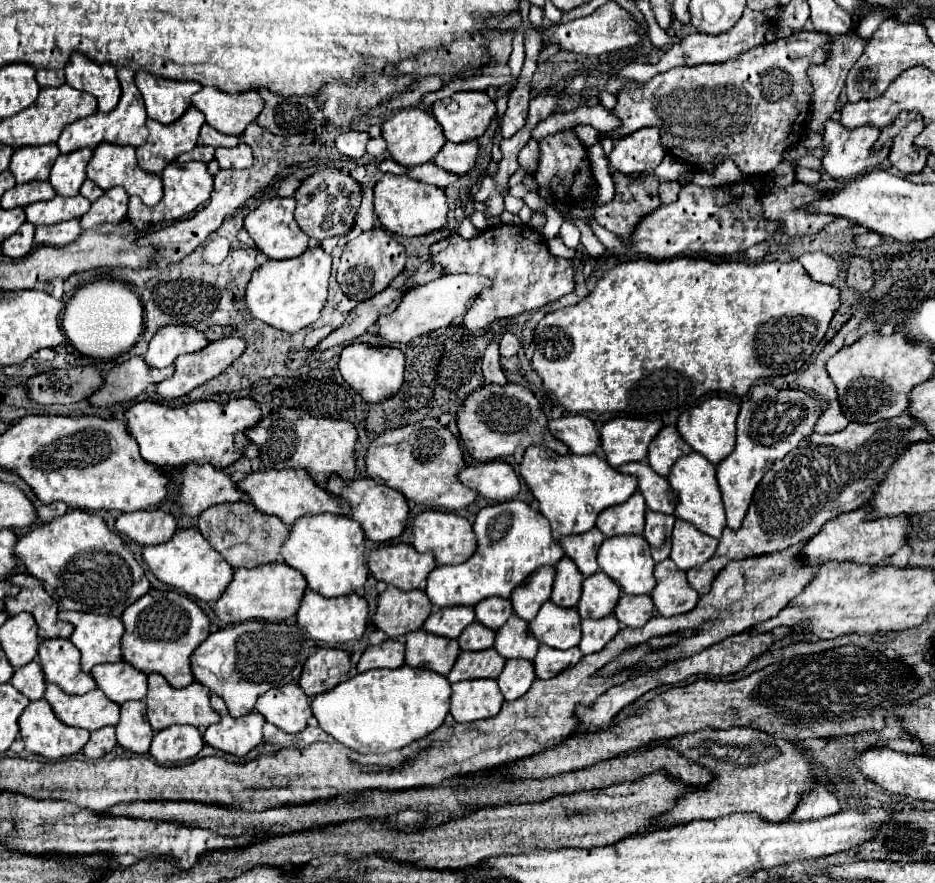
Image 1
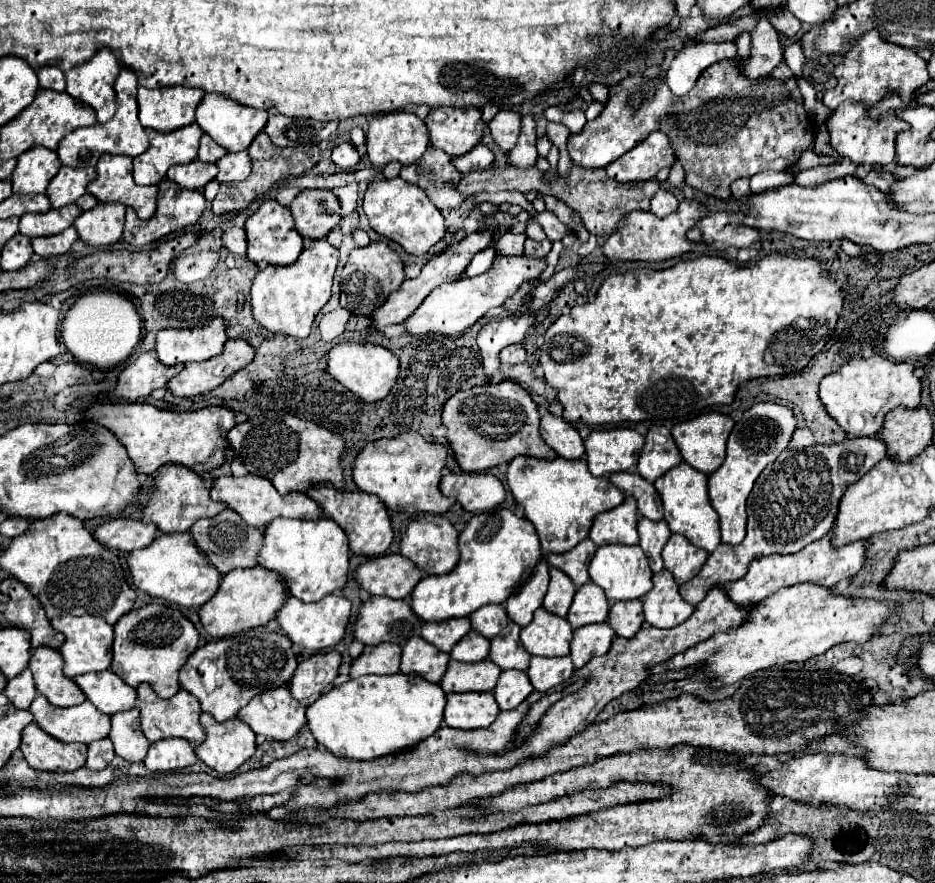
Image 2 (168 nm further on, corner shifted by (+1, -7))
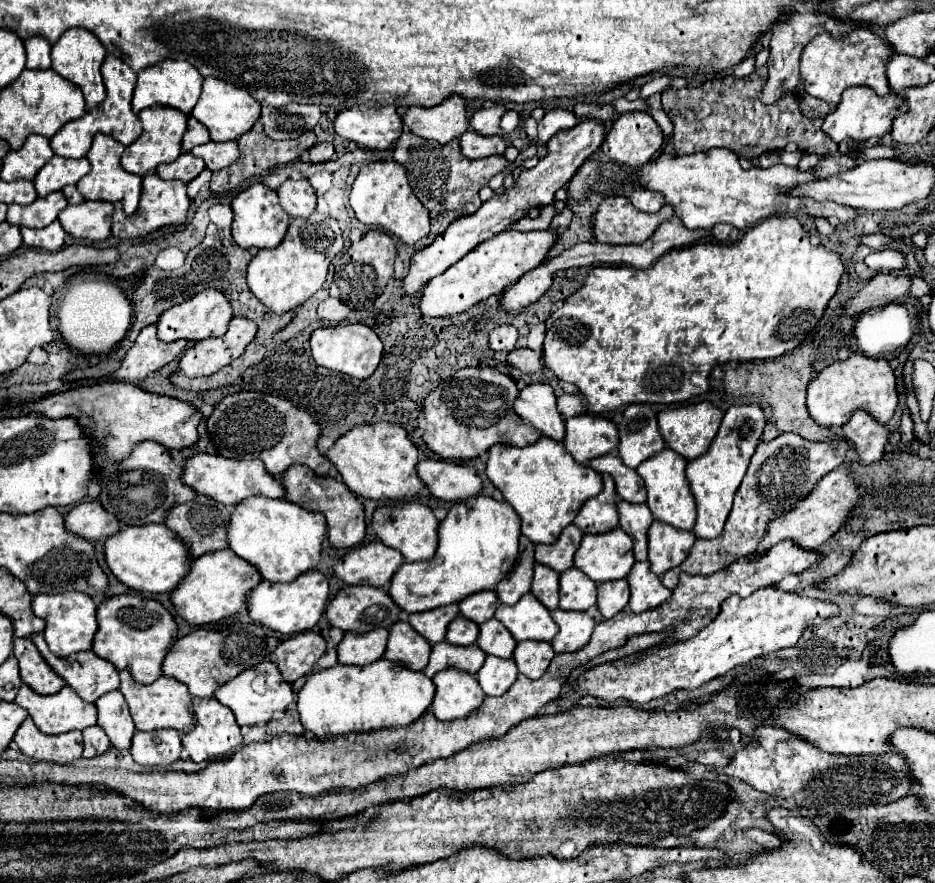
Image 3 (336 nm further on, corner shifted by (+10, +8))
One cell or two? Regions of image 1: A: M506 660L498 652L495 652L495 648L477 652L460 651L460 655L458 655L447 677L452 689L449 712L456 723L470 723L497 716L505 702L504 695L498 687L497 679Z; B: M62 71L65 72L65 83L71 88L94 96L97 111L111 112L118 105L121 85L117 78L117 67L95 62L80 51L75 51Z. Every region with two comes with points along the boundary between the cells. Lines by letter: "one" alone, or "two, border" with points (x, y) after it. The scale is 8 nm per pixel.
A: two, border (496, 679), (463, 679), (451, 685)
B: one

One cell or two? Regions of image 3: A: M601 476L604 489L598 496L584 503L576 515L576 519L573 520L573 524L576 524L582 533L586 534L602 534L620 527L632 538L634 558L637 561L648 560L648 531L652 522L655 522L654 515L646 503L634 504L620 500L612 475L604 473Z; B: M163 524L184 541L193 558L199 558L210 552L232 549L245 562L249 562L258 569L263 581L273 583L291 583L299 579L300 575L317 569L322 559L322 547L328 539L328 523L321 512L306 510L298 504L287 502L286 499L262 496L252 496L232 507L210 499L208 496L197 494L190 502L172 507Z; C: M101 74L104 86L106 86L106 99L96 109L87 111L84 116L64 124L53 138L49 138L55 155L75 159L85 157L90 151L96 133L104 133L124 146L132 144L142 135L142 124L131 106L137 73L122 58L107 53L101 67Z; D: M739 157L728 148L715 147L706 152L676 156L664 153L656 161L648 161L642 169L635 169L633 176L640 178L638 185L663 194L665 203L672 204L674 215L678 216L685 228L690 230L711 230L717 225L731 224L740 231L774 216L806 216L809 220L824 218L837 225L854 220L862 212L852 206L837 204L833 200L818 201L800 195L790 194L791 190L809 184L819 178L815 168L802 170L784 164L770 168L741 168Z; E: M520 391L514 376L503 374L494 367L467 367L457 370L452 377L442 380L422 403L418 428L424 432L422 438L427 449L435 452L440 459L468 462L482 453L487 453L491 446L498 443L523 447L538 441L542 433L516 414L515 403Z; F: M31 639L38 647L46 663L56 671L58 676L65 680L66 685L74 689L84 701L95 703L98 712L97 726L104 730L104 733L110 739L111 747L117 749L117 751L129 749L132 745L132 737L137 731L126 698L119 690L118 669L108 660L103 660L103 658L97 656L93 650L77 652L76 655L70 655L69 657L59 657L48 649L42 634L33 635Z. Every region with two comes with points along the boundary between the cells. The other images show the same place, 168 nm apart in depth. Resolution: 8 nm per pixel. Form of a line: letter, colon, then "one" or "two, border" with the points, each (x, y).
A: two, border (619, 499), (617, 502), (617, 514), (620, 526)
B: two, border (234, 507), (231, 511), (227, 527), (229, 548)
C: one
D: one
E: one
F: two, border (118, 689), (107, 691), (95, 703)

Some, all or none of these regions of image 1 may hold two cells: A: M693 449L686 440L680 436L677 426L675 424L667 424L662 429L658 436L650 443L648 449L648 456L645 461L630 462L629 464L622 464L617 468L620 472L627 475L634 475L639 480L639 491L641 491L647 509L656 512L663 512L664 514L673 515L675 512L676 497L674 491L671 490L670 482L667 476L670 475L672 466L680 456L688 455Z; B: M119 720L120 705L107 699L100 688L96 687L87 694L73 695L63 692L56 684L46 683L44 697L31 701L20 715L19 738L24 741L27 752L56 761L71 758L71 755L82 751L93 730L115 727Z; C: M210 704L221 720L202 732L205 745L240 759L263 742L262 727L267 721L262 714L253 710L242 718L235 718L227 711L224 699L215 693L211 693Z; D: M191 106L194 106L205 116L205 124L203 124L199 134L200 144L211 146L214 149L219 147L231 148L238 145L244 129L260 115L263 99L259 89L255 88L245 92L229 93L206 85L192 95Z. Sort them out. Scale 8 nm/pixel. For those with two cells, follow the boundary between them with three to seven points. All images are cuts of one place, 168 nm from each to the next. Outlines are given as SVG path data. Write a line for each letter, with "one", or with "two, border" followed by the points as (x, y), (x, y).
A: two, border (647, 460), (647, 463), (655, 471), (666, 477)
B: two, border (44, 696), (53, 713), (61, 721), (71, 726), (85, 728), (90, 732)
C: one
D: two, border (205, 123), (209, 123), (219, 131), (240, 137)

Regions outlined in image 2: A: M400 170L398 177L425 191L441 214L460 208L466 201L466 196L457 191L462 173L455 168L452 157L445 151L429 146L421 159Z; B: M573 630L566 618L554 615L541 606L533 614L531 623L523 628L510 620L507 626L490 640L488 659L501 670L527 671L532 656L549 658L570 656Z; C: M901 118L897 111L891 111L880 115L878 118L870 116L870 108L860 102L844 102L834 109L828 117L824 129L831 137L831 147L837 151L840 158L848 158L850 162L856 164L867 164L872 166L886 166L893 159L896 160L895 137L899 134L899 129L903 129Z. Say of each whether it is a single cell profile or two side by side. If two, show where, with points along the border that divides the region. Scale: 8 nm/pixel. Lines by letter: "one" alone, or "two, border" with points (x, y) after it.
A: one
B: two, border (522, 628), (519, 631), (519, 640), (531, 656)
C: one

